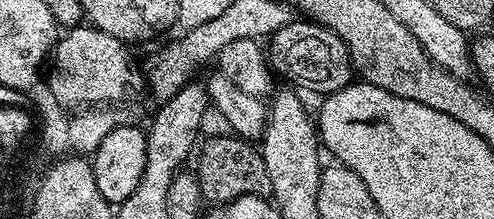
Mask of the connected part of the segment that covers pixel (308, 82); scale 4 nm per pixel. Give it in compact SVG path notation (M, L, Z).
M309 18L290 19L288 24L274 32L267 44L267 59L278 77L286 76L287 79L294 80L289 81L294 85L302 84L313 92L321 92L320 94L348 88L355 80L349 48L330 28L325 28Z

